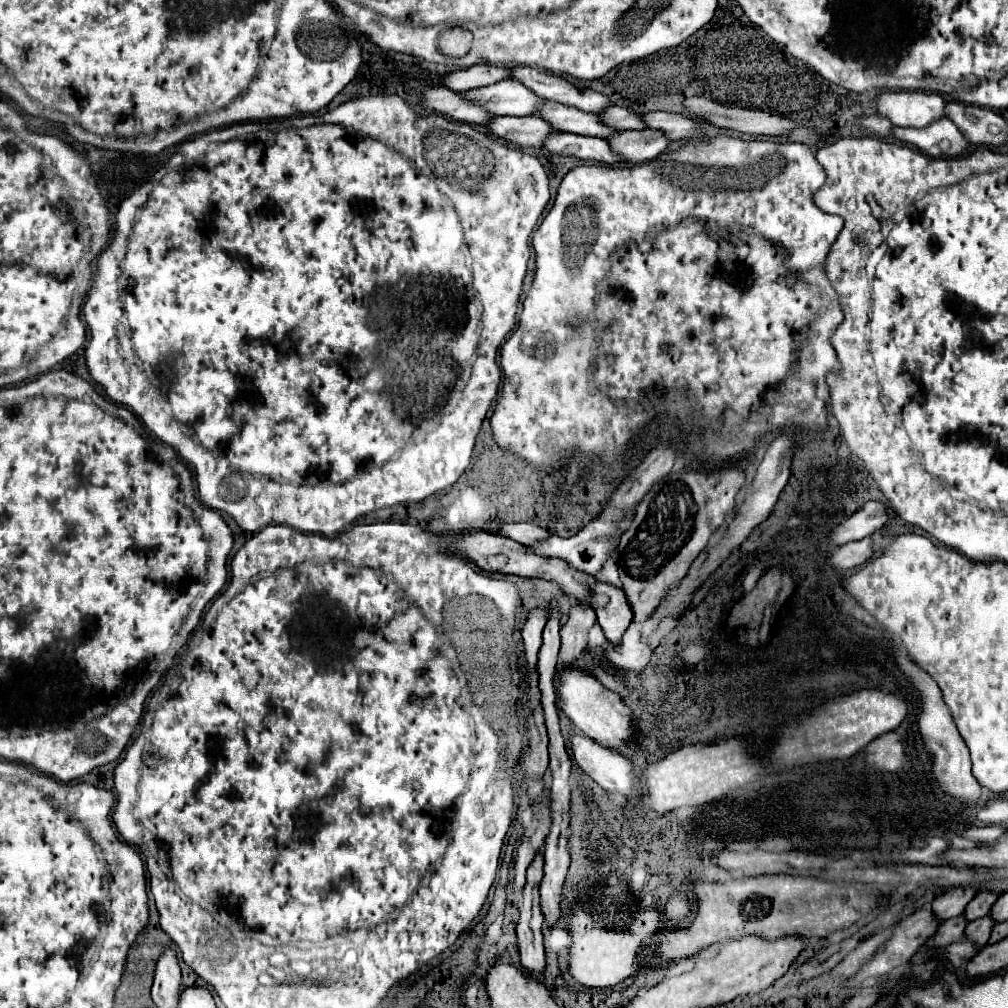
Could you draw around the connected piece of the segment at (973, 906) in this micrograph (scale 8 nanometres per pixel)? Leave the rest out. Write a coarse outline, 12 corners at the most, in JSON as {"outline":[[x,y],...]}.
{"outline":[[980,890],[966,906],[966,918],[986,916],[1000,894]]}

